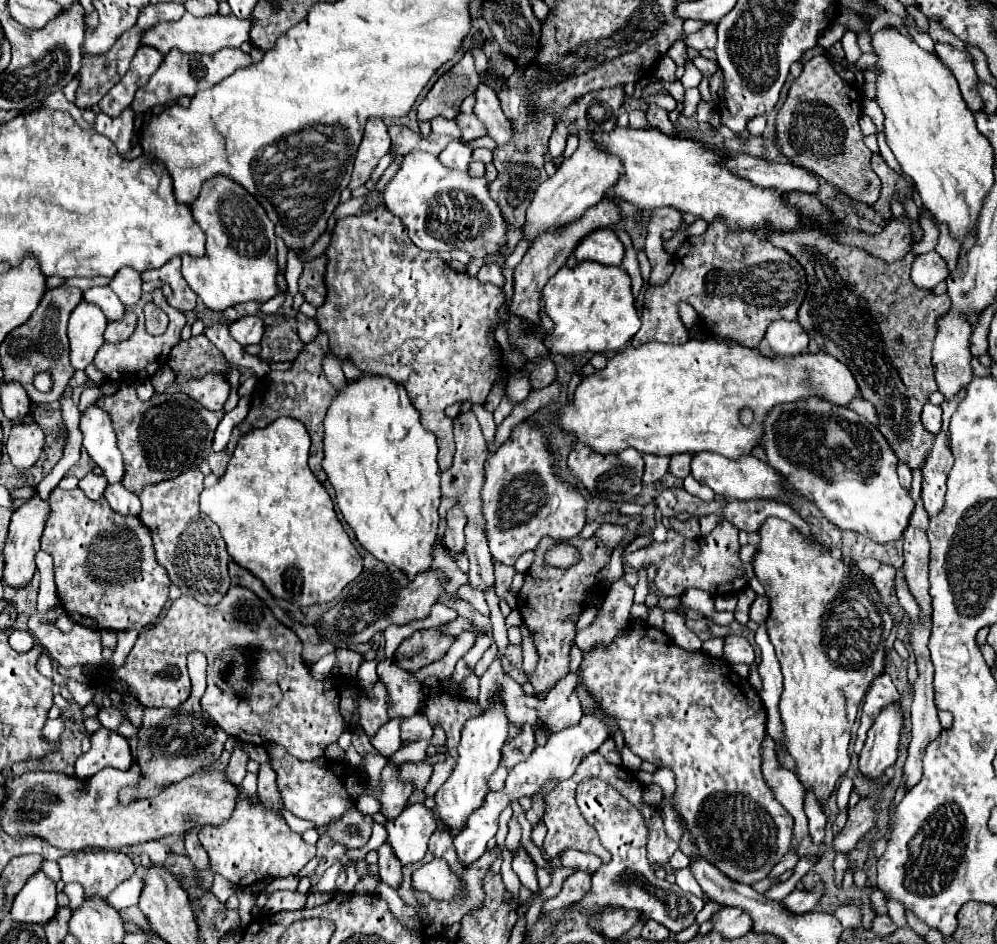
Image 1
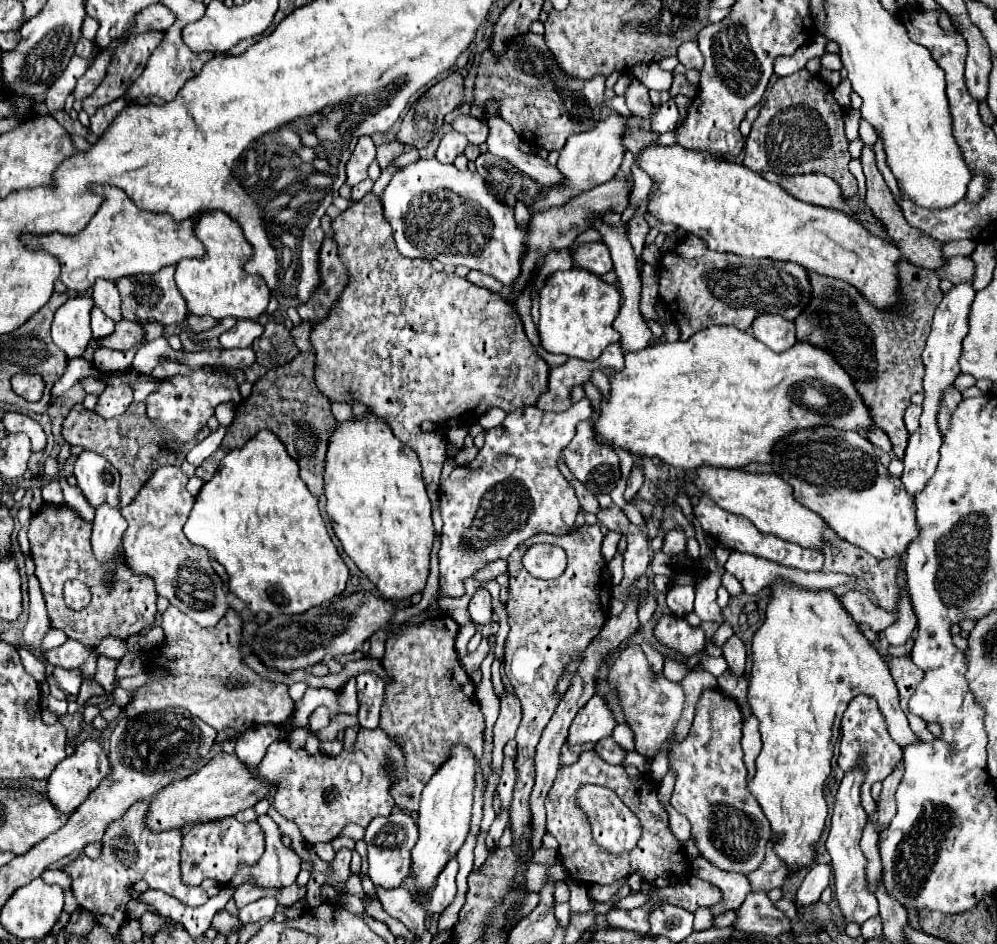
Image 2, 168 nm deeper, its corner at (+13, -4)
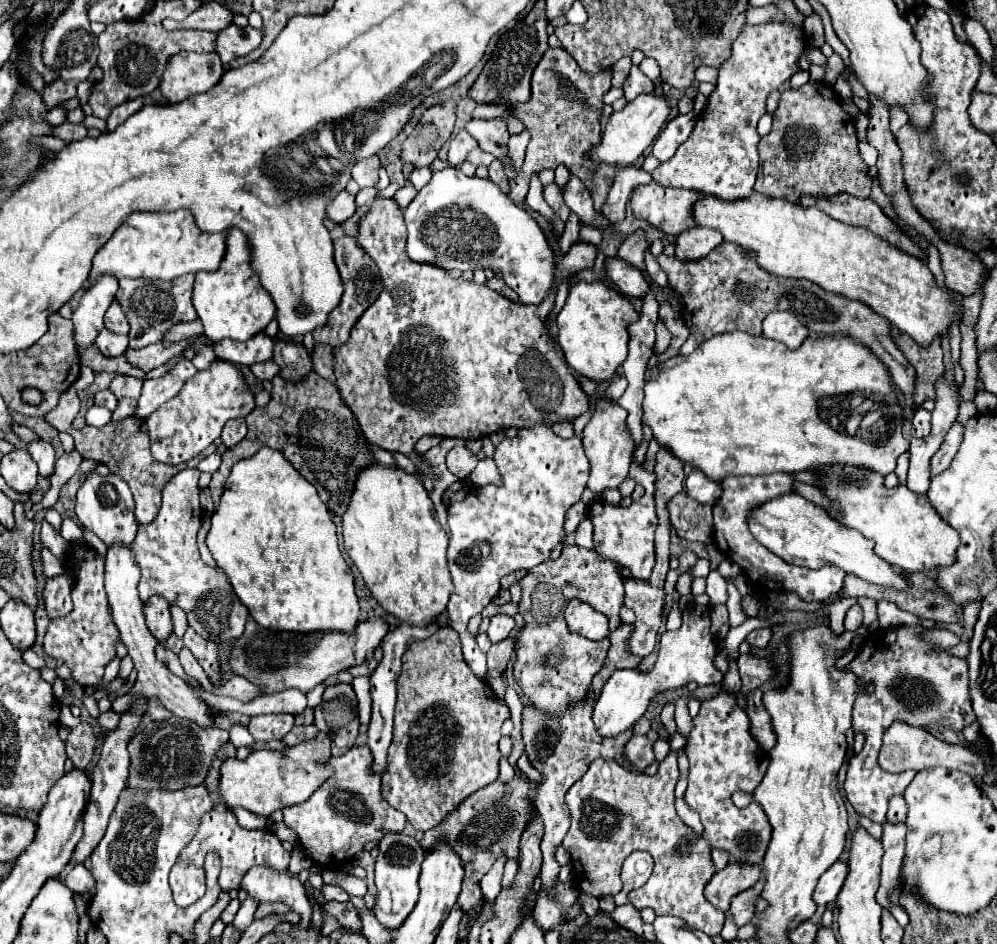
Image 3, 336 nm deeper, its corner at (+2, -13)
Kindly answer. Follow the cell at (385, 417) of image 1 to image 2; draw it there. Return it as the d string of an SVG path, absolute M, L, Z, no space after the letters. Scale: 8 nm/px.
M369 414L365 420L351 420L339 424L327 446L325 466L325 498L327 516L333 522L333 532L339 538L345 554L357 568L377 586L385 600L407 600L423 592L429 576L429 554L435 540L431 520L431 502L421 480L421 464L417 454L403 446L385 420Z

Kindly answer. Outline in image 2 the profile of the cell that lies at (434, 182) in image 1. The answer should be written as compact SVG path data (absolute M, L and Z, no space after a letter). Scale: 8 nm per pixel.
M421 158L415 164L401 168L389 186L383 190L383 208L385 218L393 228L393 238L397 250L407 258L425 258L439 260L451 266L467 266L471 270L485 272L499 282L513 286L521 274L521 260L525 256L525 236L527 228L519 226L513 216L513 206L507 206L489 192L485 178L471 170L457 170L453 164L441 164L437 158Z

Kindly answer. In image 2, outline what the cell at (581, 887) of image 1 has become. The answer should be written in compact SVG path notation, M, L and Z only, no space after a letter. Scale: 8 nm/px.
M629 894L627 898L623 898L623 900L619 900L619 904L615 906L615 908L635 908L635 906L641 906L641 904L645 904L649 900L649 894Z

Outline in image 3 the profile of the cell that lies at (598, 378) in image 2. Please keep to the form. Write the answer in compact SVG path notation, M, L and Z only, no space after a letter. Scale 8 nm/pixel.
M632 459L628 476L646 489L640 501L634 501L630 507L612 507L604 501L594 503L588 509L588 517L594 523L594 549L600 557L614 557L626 569L630 569L633 577L647 580L651 576L654 563L656 563L656 549L654 549L654 533L658 527L658 515L654 505L656 493L656 473L646 471L644 465Z

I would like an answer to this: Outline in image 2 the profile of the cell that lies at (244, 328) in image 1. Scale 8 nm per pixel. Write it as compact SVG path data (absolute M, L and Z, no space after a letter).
M221 210L201 214L195 226L195 234L205 244L207 254L199 260L181 260L177 264L177 288L181 290L191 314L207 314L215 320L223 320L227 316L237 318L237 324L219 336L219 344L223 348L247 348L263 332L263 326L253 320L257 320L259 314L265 312L271 298L271 292L265 286L263 278L249 276L243 270L243 264L251 256L251 246L245 240L241 226Z

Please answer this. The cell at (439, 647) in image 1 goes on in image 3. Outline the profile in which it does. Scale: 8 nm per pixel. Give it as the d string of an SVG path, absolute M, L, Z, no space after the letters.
M441 627L436 635L412 643L402 657L402 675L398 677L394 739L388 749L388 767L382 775L382 795L408 817L414 829L428 831L438 827L468 795L498 779L498 761L502 757L498 751L500 727L508 717L506 703L462 659L462 645L455 630Z

